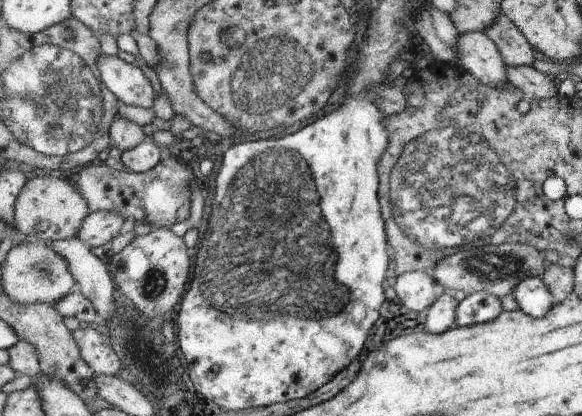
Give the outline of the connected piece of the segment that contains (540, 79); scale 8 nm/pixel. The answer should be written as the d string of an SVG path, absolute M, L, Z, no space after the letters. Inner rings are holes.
M506 66L505 70L507 81L532 100L559 96L553 79L540 73L534 66Z

